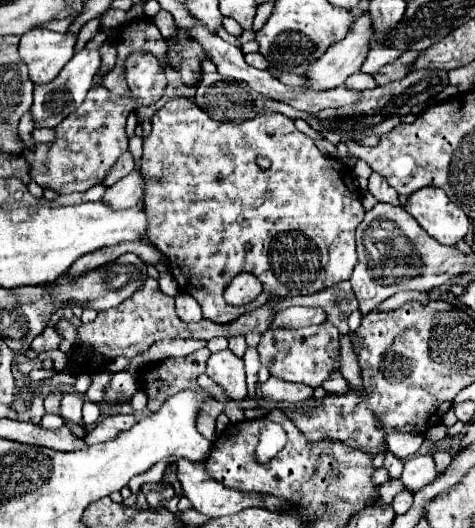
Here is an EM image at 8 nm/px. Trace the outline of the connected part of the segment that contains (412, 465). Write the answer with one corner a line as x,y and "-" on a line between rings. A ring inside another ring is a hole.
411,455
405,459
403,465
403,473
401,473
401,483
409,489
409,491
419,491
423,489
427,483
431,483
437,475
435,463
431,455

